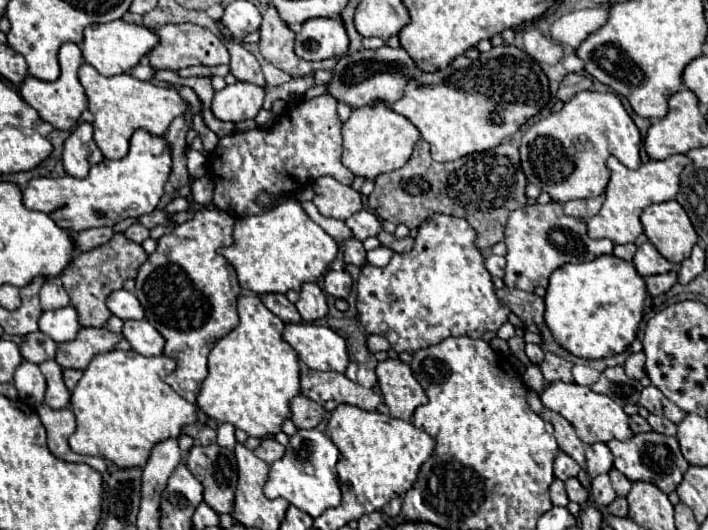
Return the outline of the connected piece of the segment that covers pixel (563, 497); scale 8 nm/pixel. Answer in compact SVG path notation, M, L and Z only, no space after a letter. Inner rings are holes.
M555 480L549 488L549 494L551 494L551 502L555 506L567 506L569 498L567 498L567 492L565 492L565 482L563 480Z

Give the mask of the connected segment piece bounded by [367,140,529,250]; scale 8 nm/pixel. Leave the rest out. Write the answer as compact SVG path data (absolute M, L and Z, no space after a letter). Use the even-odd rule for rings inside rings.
M419 140L403 168L377 176L375 190L367 202L369 208L383 220L405 224L407 228L419 228L421 222L435 212L465 218L477 230L477 246L481 250L489 250L493 244L503 240L509 214L527 204L527 186L529 180L521 170L519 150L511 142L503 142L485 152L469 154L455 162L439 164L431 158L429 144Z

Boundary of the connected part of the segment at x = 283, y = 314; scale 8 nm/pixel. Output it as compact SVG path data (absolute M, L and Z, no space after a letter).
M263 294L261 300L263 300L263 304L265 304L275 316L279 316L285 324L301 322L301 316L299 316L295 304L289 302L289 300L285 298L285 294Z

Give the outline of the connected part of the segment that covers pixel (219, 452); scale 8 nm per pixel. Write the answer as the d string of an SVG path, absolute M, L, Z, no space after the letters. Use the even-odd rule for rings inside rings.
M217 444L193 446L187 454L187 468L203 484L203 500L217 514L229 514L237 488L235 454Z

